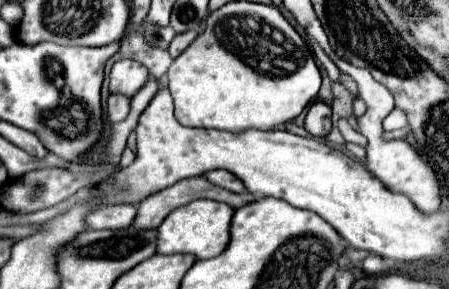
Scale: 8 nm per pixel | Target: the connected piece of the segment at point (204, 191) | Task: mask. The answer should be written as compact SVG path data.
M203 176L187 178L187 180L179 180L177 184L173 184L173 186L165 188L165 190L157 192L157 194L151 194L151 196L145 198L145 200L141 200L139 206L137 206L137 216L135 216L135 220L133 220L131 226L137 228L137 230L155 230L155 228L167 218L167 214L171 214L175 208L185 206L185 204L189 204L189 202L193 202L193 200L199 200L199 198L209 198L209 200L225 202L225 204L229 204L229 206L235 208L235 210L241 208L243 204L249 204L249 202L255 202L255 200L257 200L257 196L251 194L251 192L235 194L235 192L227 192L225 188L217 188L215 184L211 184L209 180L205 180Z

